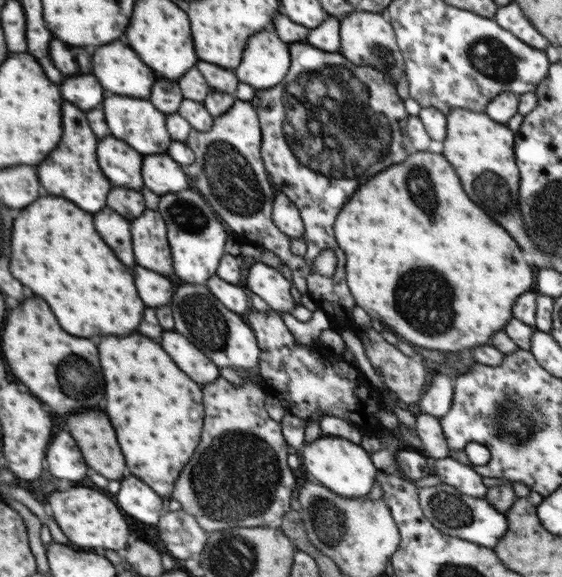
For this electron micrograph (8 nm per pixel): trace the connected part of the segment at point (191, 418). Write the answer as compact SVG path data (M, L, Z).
M104 335L98 345L102 345L102 373L106 377L106 413L110 413L114 429L118 429L118 441L122 441L122 453L126 453L126 461L130 461L130 471L132 475L148 483L158 495L170 495L176 477L190 461L192 453L196 451L196 445L200 443L204 419L202 391L198 383L194 383L184 371L176 367L176 363L158 343L144 335Z

